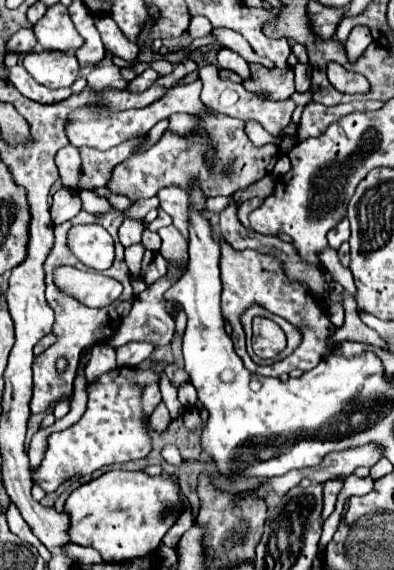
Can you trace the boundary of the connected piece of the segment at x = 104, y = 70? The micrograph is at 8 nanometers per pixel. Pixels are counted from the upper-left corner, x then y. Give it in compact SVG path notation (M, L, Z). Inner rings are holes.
M106 51L104 59L98 63L96 69L92 69L86 77L88 81L88 87L94 89L96 93L98 91L104 91L104 89L118 89L118 91L124 91L128 87L128 81L120 75L120 67L112 63L114 55L110 51Z

